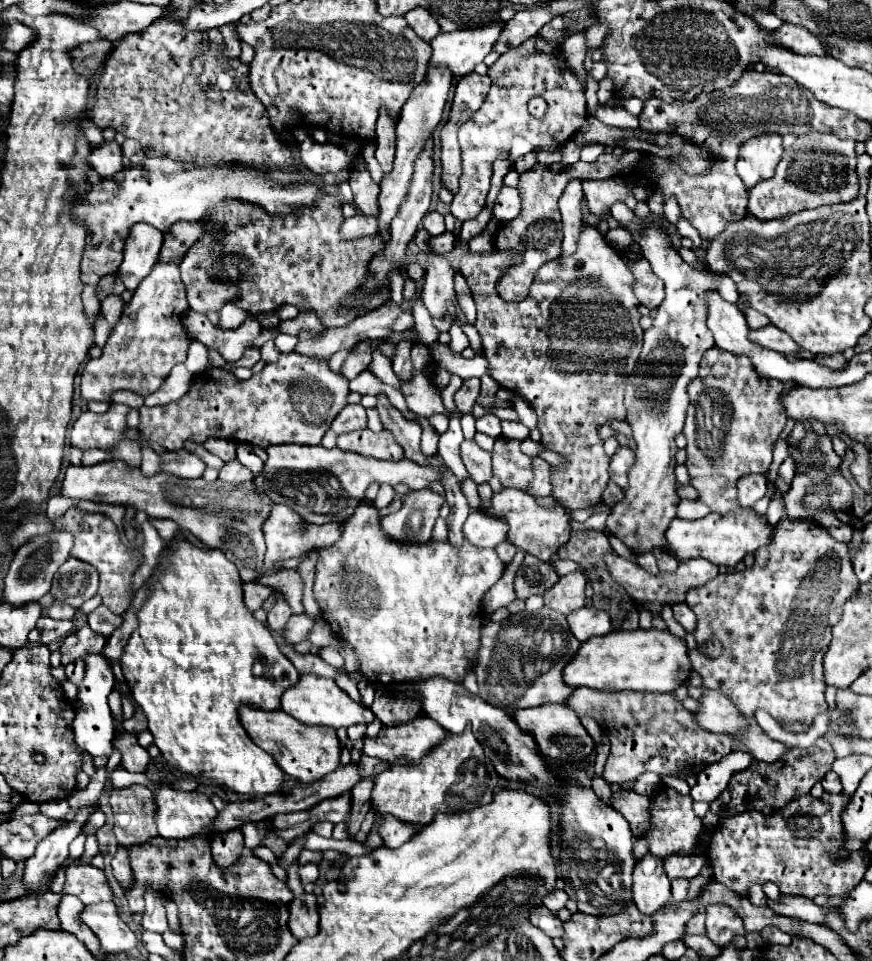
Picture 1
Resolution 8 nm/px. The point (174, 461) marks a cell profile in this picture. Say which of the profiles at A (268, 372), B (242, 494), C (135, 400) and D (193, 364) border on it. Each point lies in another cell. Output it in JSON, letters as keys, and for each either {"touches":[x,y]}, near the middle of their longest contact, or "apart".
{"A":{"touches":[175,449]},"B":{"touches":[180,476]},"C":"apart","D":"apart"}

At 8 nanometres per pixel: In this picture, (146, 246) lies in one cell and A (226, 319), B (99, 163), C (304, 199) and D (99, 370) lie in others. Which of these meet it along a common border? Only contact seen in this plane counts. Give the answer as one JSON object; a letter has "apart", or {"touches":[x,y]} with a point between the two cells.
{"A":"apart","B":"apart","C":{"touches":[129,234]},"D":{"touches":[146,276]}}

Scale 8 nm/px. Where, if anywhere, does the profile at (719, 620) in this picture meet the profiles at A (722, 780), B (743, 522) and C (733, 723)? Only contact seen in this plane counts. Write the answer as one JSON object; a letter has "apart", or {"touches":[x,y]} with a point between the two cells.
{"A":{"touches":[748,751]},"B":{"touches":[768,544]},"C":{"touches":[732,703]}}

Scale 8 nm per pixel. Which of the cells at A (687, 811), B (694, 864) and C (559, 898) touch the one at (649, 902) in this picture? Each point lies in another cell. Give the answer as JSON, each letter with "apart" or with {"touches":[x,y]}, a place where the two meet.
{"A":{"touches":[655,855]},"B":{"touches":[664,870]},"C":"apart"}

